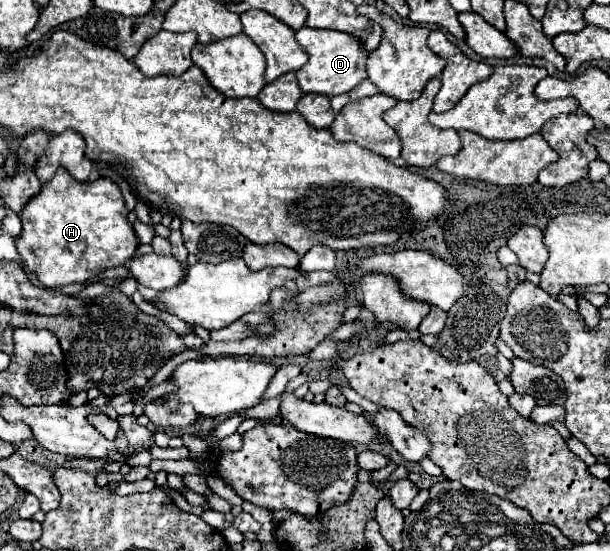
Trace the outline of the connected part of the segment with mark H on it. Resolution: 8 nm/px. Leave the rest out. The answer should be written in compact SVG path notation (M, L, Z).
M58 170L52 180L48 180L38 194L34 194L22 208L20 220L22 220L22 232L16 238L16 250L22 256L24 264L30 272L36 274L36 278L46 288L66 286L74 282L86 282L92 280L98 272L114 268L130 260L136 252L136 236L132 232L132 226L128 224L128 210L124 206L120 188L110 178L98 178L96 182L78 182L76 186L70 186L74 178L66 170Z

